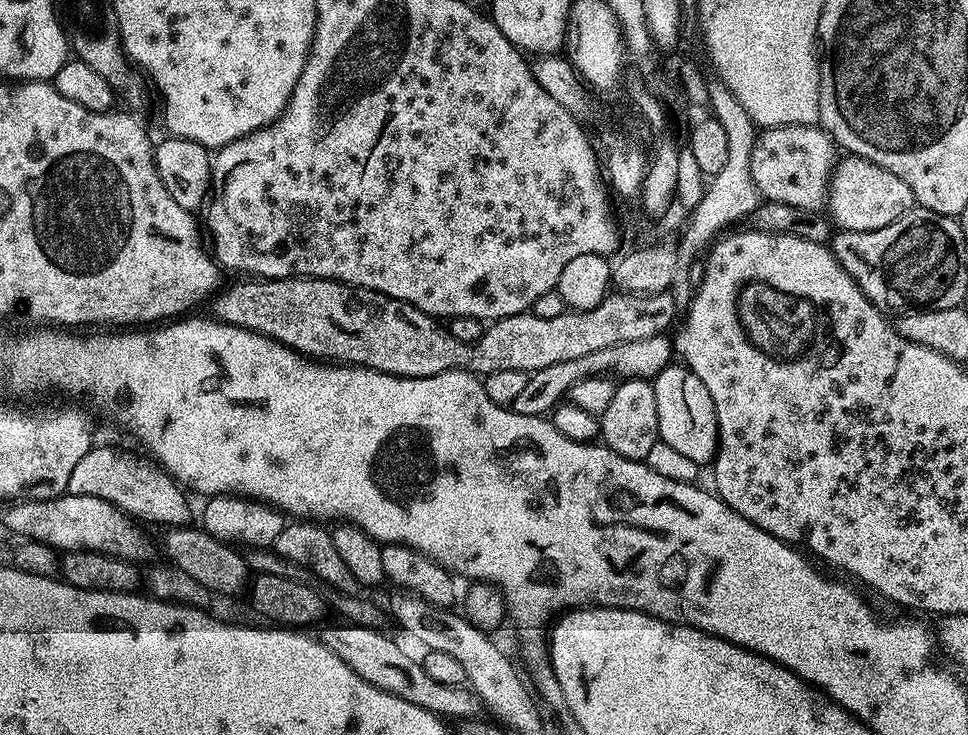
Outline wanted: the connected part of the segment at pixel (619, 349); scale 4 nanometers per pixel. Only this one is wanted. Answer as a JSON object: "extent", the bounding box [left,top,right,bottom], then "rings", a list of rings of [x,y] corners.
{"extent":[510,335,674,416],"rings":[[[667,335],[642,338],[638,342],[626,342],[606,350],[594,350],[594,354],[586,354],[586,358],[570,358],[570,362],[558,362],[531,373],[526,387],[518,393],[518,398],[514,398],[510,407],[523,416],[544,416],[571,393],[574,384],[588,376],[615,374],[620,378],[655,378],[673,360],[674,344]]]}

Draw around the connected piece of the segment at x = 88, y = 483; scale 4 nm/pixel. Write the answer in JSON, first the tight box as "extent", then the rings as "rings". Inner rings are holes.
{"extent":[67,445,191,528],"rings":[[[95,445],[74,466],[70,482],[67,483],[67,493],[102,498],[144,524],[164,524],[166,528],[187,525],[191,521],[190,506],[182,492],[183,487],[163,465],[146,458],[118,448]]]}

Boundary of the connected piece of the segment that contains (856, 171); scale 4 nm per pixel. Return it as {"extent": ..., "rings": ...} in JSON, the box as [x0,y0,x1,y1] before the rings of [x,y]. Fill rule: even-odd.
{"extent":[826,154,914,232],"rings":[[[848,154],[832,169],[832,179],[828,182],[826,212],[837,229],[846,232],[878,230],[882,226],[890,226],[890,222],[894,222],[899,216],[906,214],[912,207],[914,207],[914,201],[910,186],[906,186],[906,182],[902,182],[902,178],[890,174],[890,170],[886,170],[874,162]]]}

